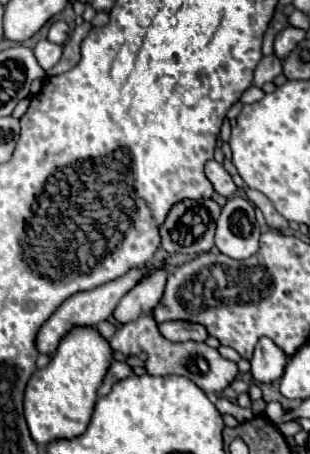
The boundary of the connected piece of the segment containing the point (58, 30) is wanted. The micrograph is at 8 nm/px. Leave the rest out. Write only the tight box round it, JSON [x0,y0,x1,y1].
[48,22,68,44]

